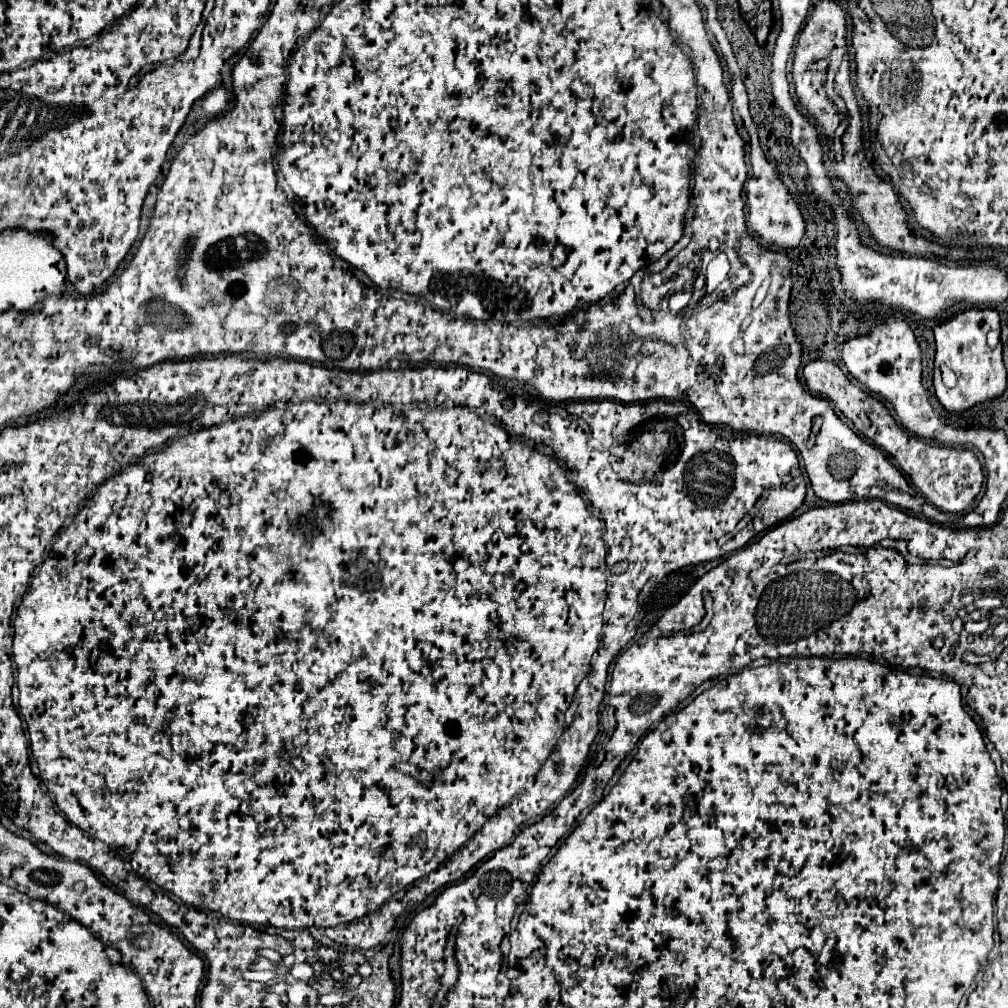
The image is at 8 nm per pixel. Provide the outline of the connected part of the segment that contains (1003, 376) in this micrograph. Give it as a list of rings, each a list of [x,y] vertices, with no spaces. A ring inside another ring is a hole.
[[[991,308],[957,312],[949,320],[933,328],[935,346],[937,346],[933,386],[939,402],[947,410],[951,412],[967,410],[979,402],[1001,396],[1003,390],[1007,388],[1007,372],[1001,358],[1001,346],[991,350],[987,344],[987,332],[991,330],[1000,330],[999,314]],[[945,370],[953,374],[953,386],[945,384],[945,374],[943,374]]]

